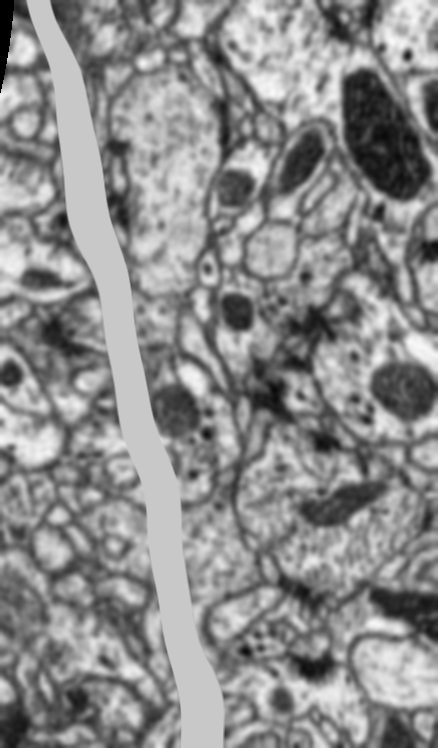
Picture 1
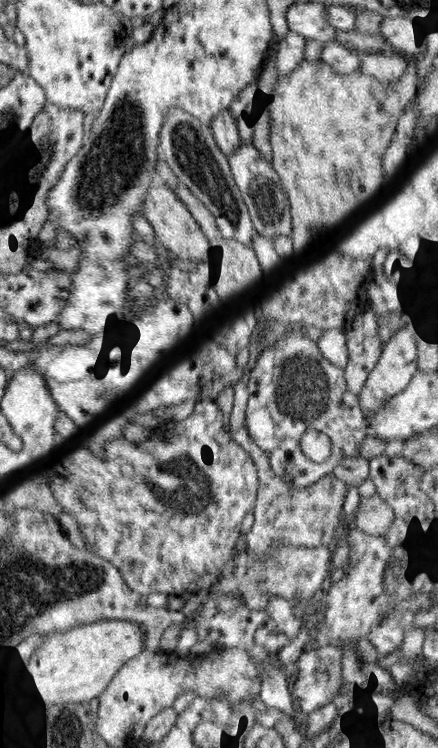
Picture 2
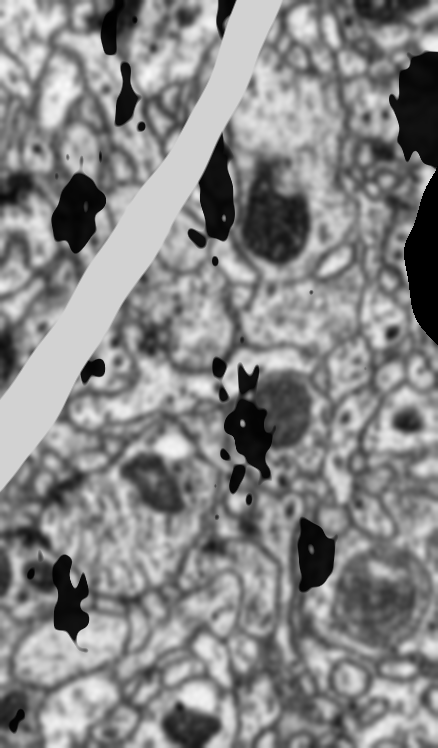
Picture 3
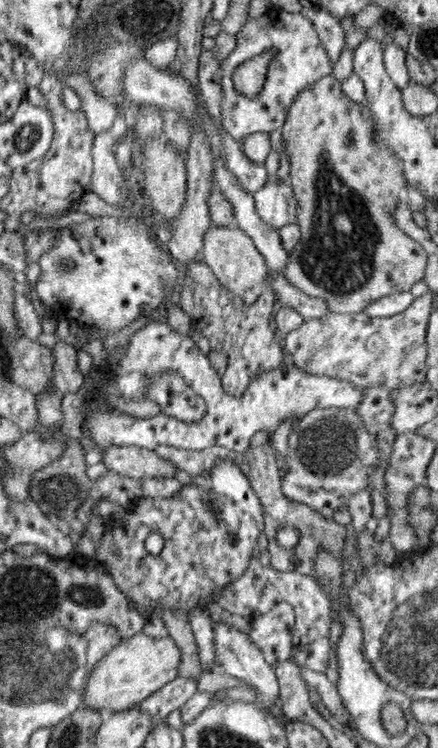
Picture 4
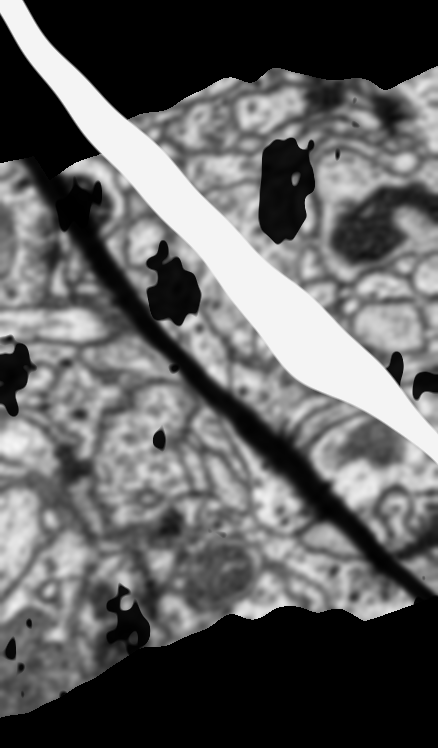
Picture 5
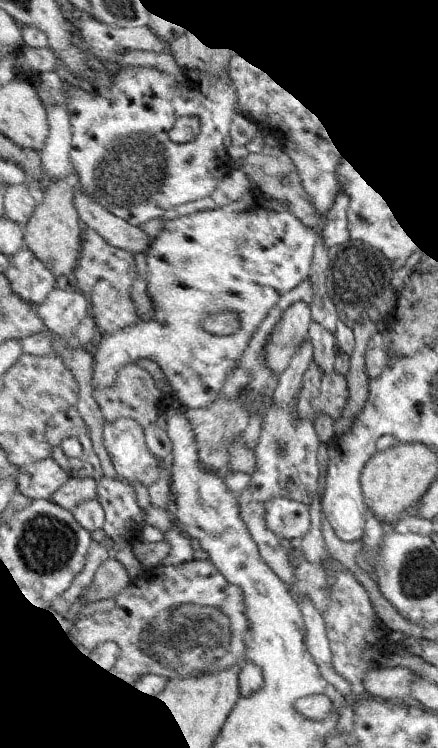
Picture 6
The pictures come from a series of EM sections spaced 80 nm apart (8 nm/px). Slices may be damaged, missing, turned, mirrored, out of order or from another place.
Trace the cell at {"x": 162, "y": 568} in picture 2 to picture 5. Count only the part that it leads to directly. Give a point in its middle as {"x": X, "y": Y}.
{"x": 136, "y": 454}

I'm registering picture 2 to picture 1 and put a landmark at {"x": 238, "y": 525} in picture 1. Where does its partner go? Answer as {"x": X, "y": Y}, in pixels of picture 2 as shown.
{"x": 256, "y": 508}

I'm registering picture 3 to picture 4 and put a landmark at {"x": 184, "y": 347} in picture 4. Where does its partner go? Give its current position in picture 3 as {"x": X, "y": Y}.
{"x": 126, "y": 322}

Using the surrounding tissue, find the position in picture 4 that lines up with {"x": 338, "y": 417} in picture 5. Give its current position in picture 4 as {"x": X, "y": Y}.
{"x": 189, "y": 280}

